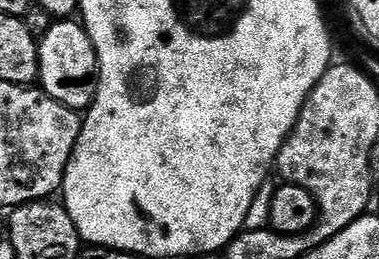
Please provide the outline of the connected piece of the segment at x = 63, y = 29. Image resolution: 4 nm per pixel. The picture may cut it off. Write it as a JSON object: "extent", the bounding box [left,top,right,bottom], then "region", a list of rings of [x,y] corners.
{"extent":[38,19,99,111],"region":[[[75,19],[56,20],[42,38],[39,46],[38,84],[57,103],[76,111],[86,111],[91,107],[95,89],[99,85],[99,60],[87,30]]]}

